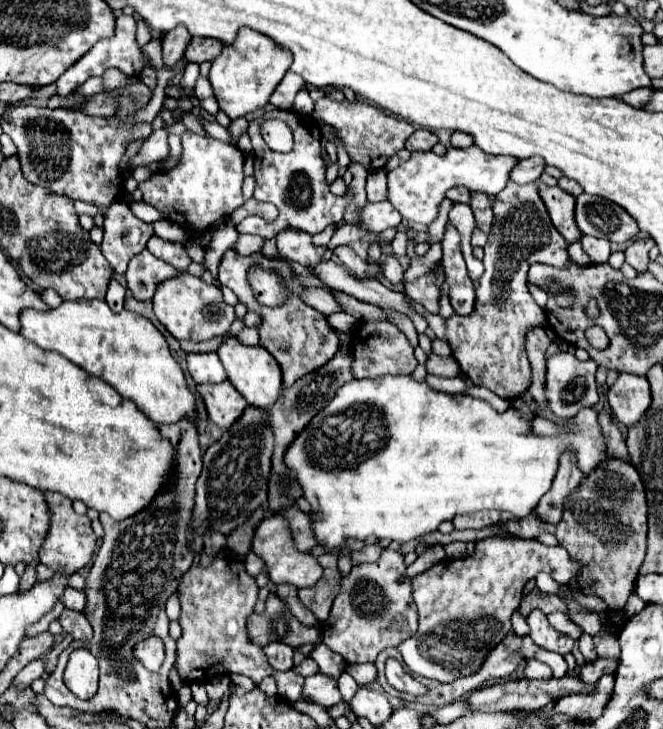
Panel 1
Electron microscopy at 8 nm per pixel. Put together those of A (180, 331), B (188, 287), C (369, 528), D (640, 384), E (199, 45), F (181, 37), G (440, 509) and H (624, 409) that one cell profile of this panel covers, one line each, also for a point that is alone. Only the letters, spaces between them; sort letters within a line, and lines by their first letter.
A B
C G
D H
E
F

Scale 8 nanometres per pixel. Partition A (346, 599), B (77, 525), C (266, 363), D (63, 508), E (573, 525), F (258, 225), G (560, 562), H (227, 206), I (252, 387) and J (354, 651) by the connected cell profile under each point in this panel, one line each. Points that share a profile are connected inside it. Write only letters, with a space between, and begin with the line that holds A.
A J
B D
C I
E
F
G
H

